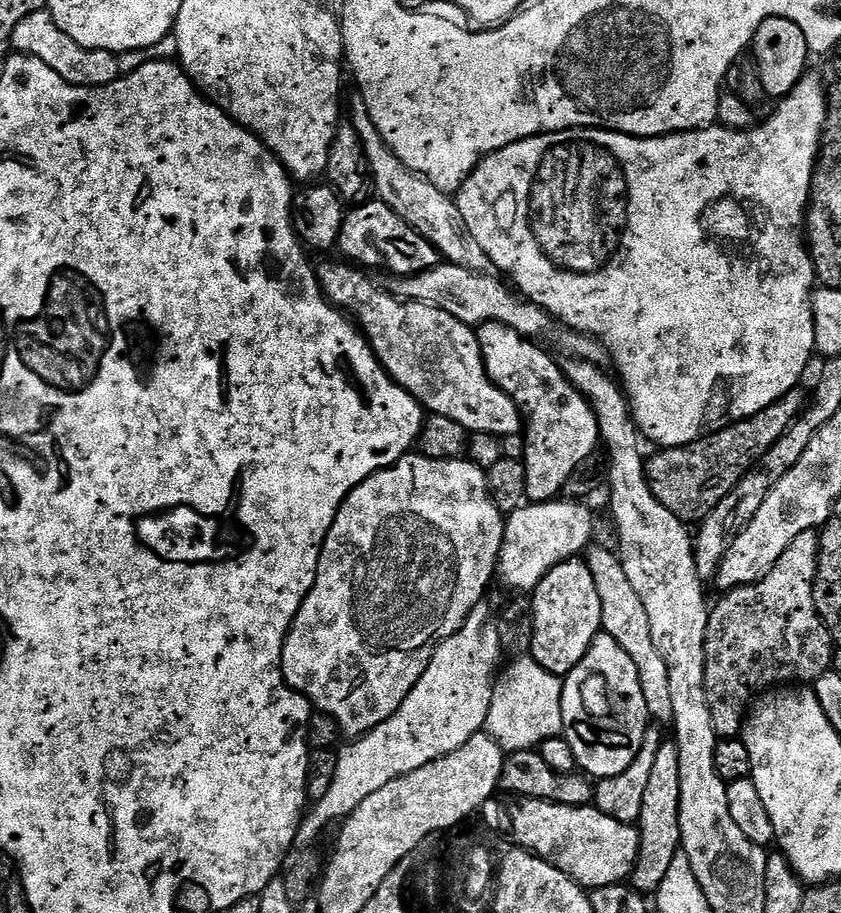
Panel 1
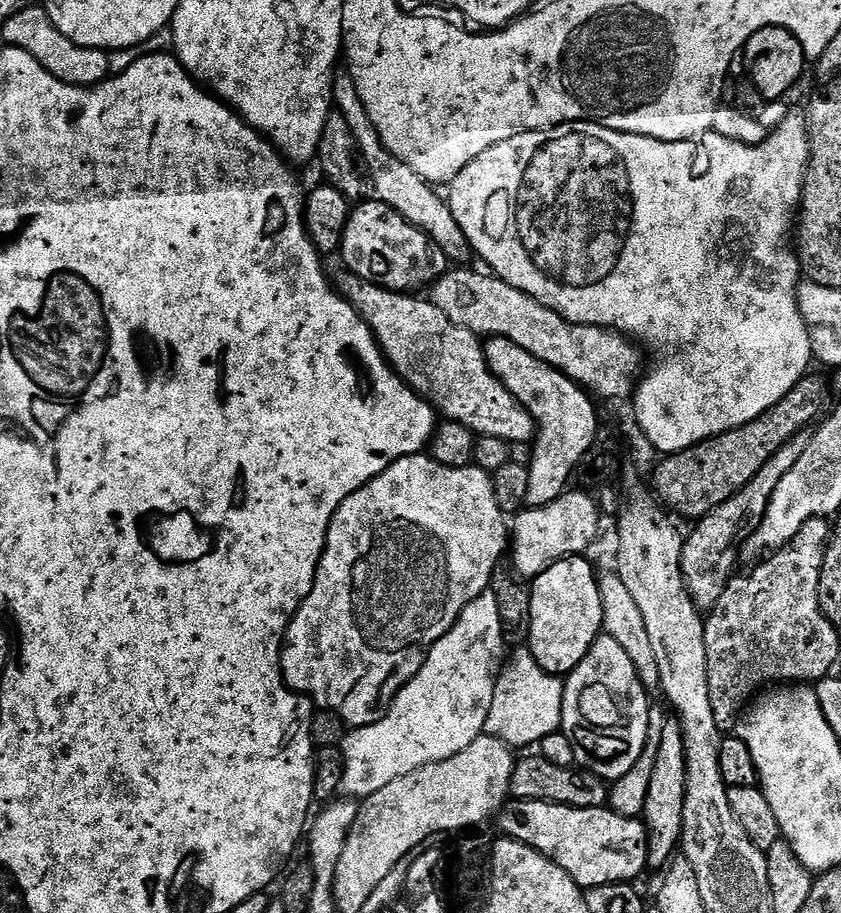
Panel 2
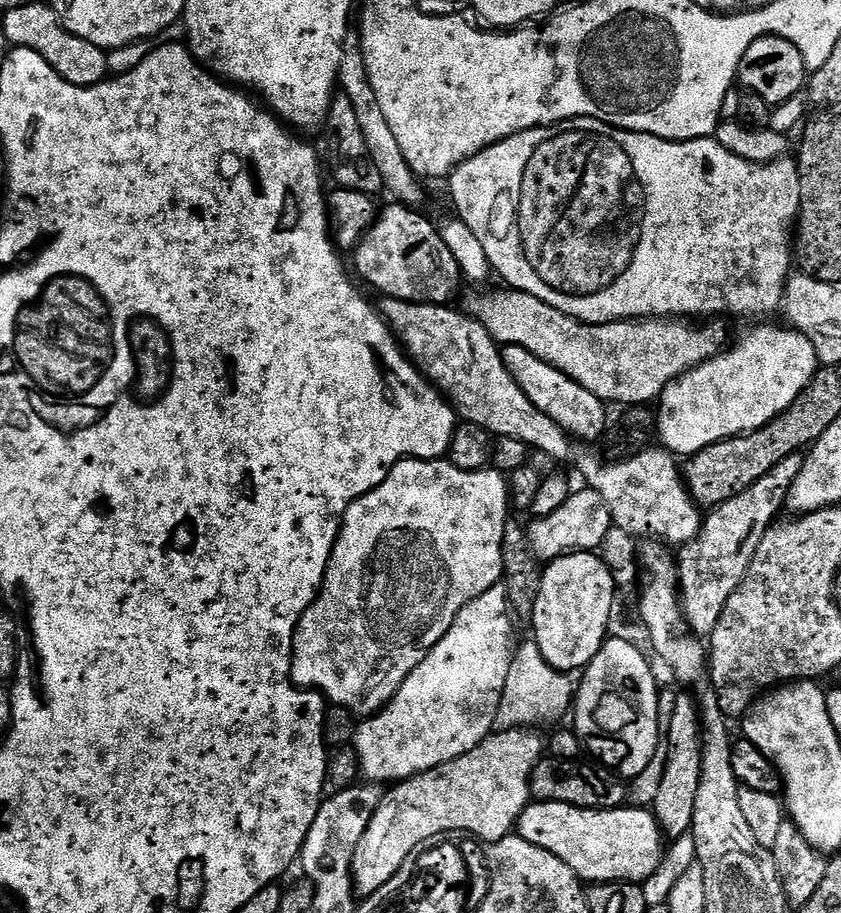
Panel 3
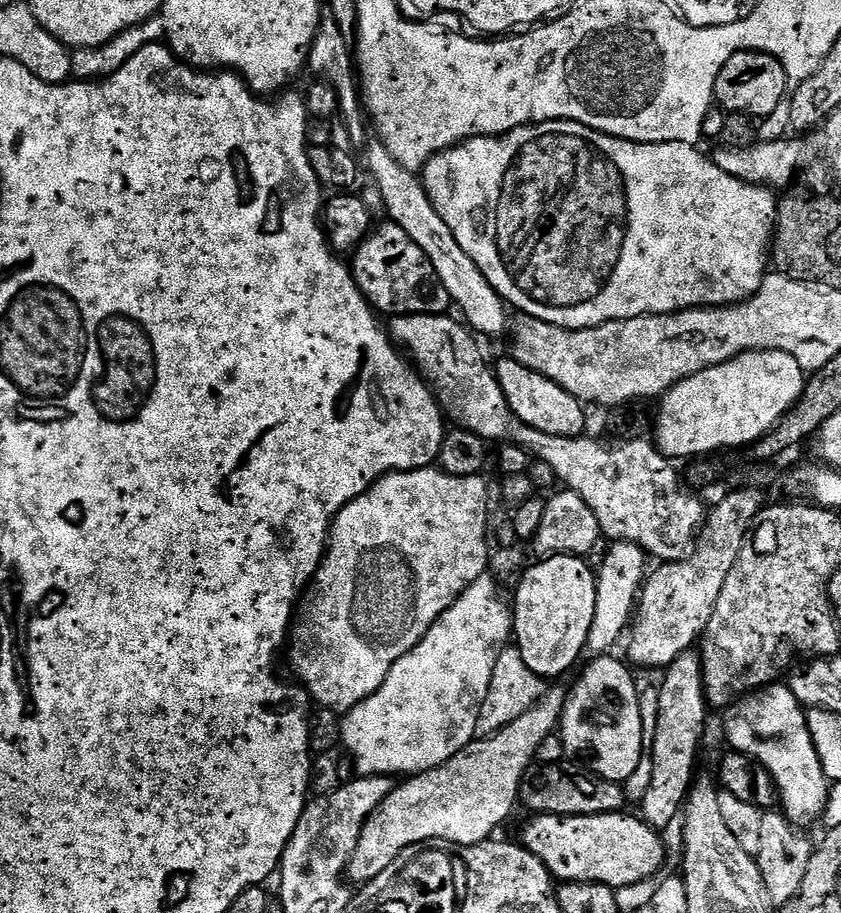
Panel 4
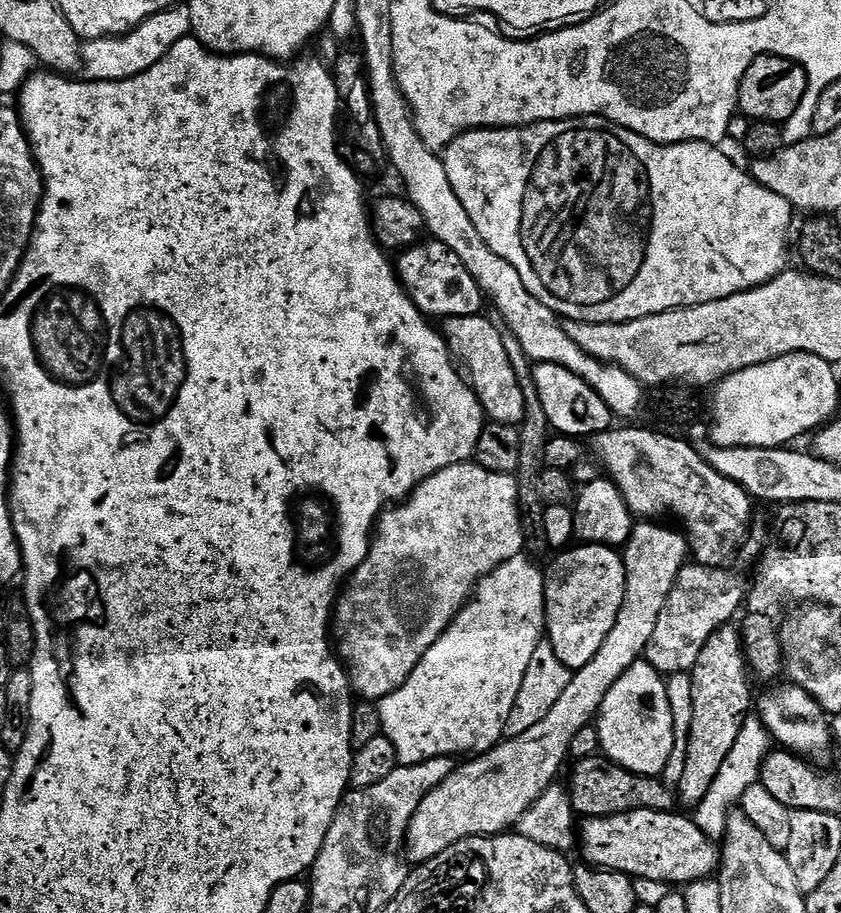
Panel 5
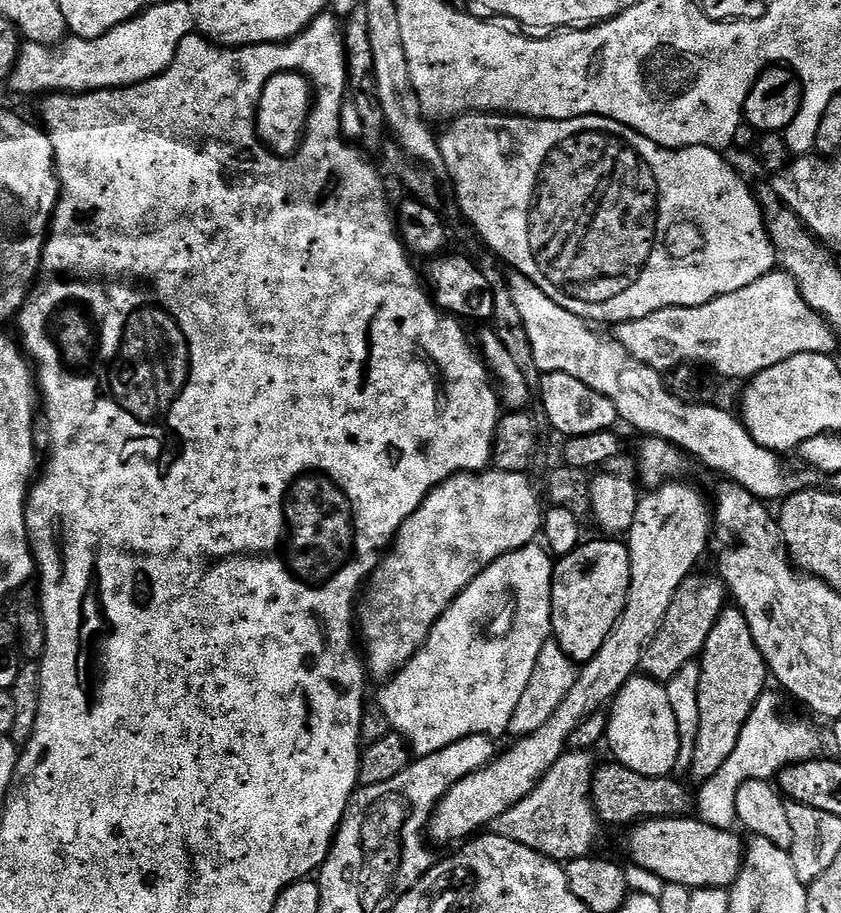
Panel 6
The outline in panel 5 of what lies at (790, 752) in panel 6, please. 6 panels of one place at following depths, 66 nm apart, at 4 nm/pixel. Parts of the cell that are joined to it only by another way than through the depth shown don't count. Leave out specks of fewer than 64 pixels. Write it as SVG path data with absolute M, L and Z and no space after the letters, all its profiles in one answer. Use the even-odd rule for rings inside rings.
M749 718L744 721L742 730L738 734L738 742L734 742L734 750L730 750L726 762L722 762L722 770L718 770L718 778L710 782L710 790L706 790L706 798L694 806L696 821L694 827L702 830L711 840L723 841L726 834L726 822L734 809L739 805L740 799L761 779L760 767L768 756L770 737L764 728L764 723L758 718Z

